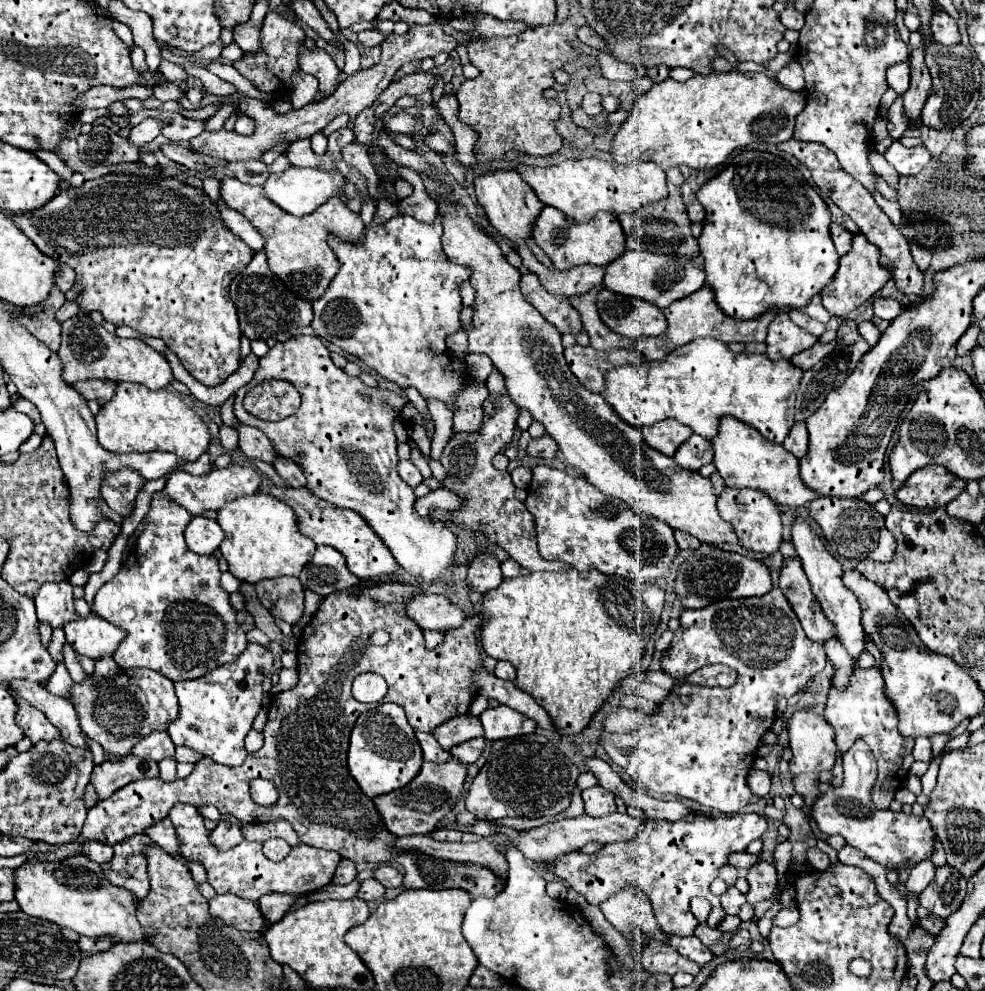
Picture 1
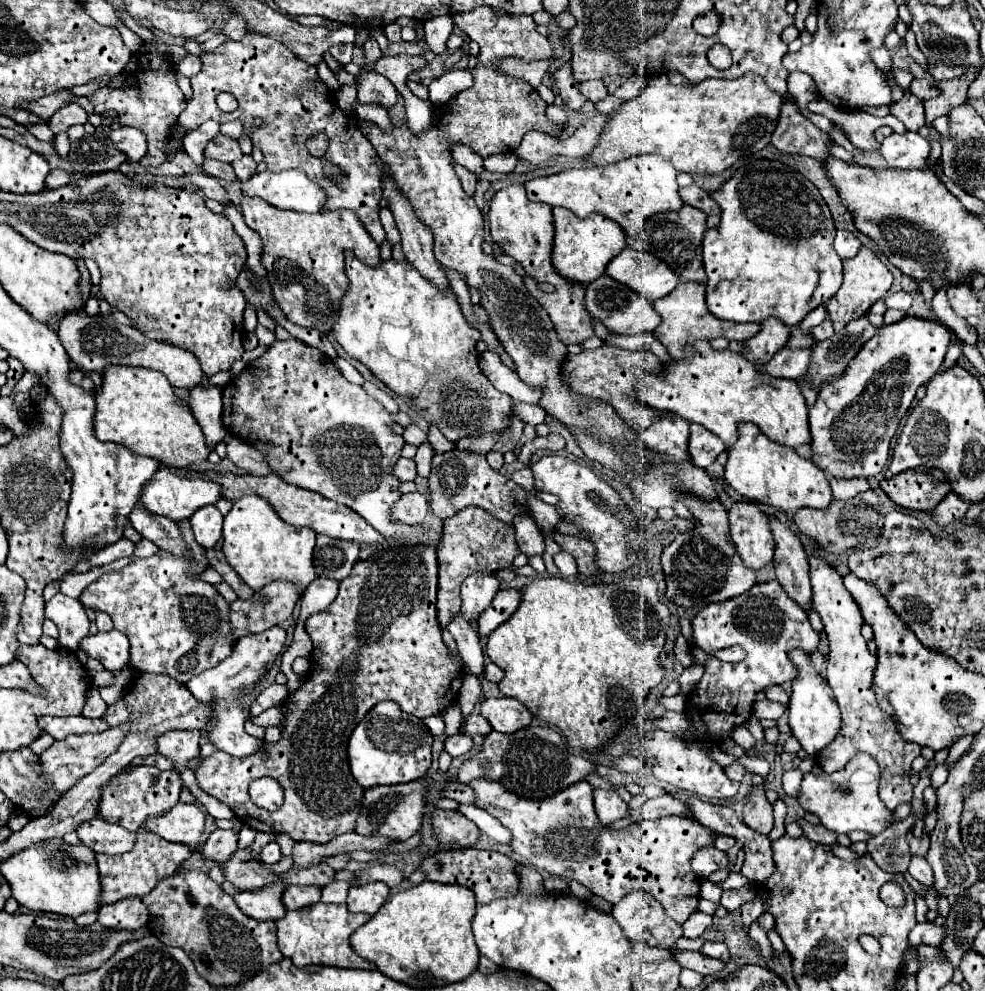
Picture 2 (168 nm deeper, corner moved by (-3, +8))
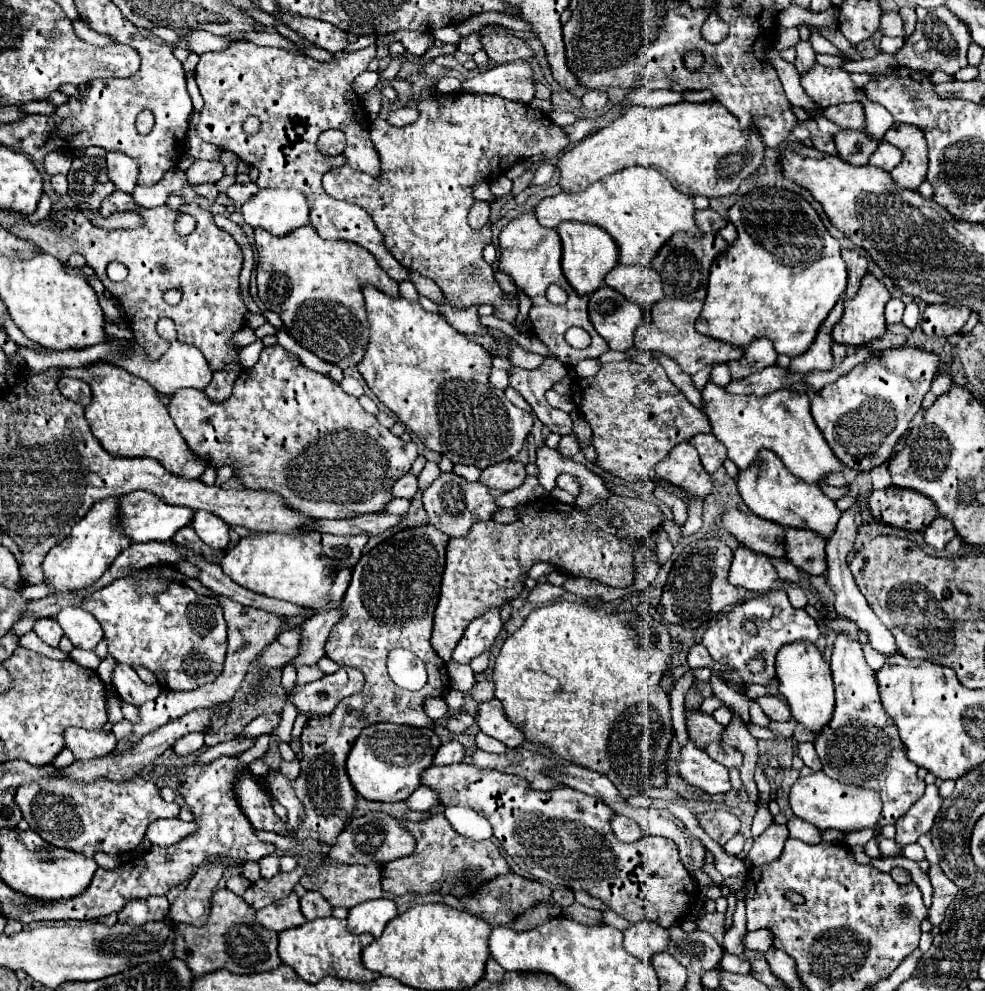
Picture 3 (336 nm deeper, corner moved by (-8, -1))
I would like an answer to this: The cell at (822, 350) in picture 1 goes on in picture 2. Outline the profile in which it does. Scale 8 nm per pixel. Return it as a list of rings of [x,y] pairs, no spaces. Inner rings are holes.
[[[779,349],[769,363],[759,367],[759,371],[771,377],[785,377],[785,379],[799,379],[807,373],[811,359],[811,349]]]

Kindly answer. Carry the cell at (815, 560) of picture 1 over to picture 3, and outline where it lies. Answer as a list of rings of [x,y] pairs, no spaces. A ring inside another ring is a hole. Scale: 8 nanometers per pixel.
[[[838,632],[830,668],[836,688],[834,720],[814,740],[816,752],[824,766],[822,770],[834,780],[876,790],[884,802],[880,826],[896,824],[896,820],[902,818],[924,794],[926,784],[916,776],[918,766],[906,758],[906,748],[896,732],[896,726],[880,704],[874,670],[864,660],[862,644],[856,638],[848,638],[846,632]]]

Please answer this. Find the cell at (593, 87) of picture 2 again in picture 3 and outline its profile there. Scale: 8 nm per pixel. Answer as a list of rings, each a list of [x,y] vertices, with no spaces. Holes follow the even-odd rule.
[[[588,90],[582,96],[582,104],[584,104],[584,108],[600,112],[600,110],[604,110],[608,106],[608,94],[604,90]]]

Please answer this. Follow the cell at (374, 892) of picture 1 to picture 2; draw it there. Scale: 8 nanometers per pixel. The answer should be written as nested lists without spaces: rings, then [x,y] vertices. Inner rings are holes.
[[[367,883],[349,889],[347,907],[351,913],[369,913],[375,915],[379,907],[387,901],[389,887],[385,883]]]

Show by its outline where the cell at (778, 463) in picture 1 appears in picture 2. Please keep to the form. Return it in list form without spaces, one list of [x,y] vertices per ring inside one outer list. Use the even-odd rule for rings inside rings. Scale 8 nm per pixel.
[[[753,423],[739,427],[739,439],[735,447],[727,447],[729,461],[725,465],[725,481],[745,499],[765,503],[777,511],[793,515],[797,509],[825,509],[831,505],[833,495],[827,475],[811,461],[799,457],[795,449],[787,449],[767,439]]]

